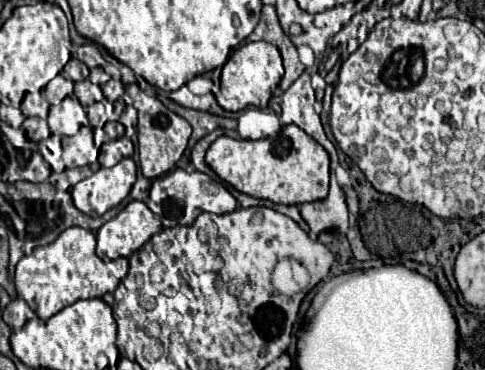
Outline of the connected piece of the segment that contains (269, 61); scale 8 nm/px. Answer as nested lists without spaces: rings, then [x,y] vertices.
[[[267,41],[245,43],[233,51],[233,55],[223,65],[219,93],[216,100],[225,111],[241,111],[249,105],[267,107],[273,89],[283,77],[283,62],[279,49]]]

